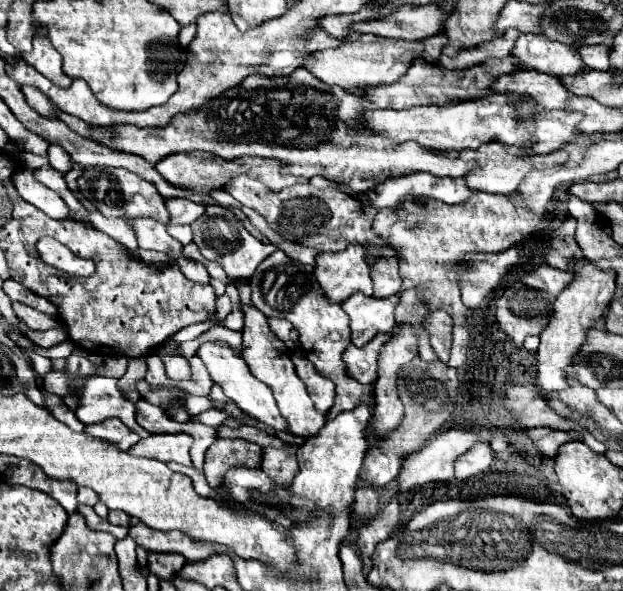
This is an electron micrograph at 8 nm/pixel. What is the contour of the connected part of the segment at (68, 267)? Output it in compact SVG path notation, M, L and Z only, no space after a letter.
M41 238L37 242L37 252L45 264L49 264L69 276L81 278L81 276L91 276L95 272L91 260L83 260L83 258L75 256L69 248L65 248L61 242L57 242L53 238Z

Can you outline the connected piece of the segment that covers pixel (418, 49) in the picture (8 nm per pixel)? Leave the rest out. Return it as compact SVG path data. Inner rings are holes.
M363 34L357 42L343 42L335 50L323 50L323 52L315 52L307 56L303 66L315 78L319 78L321 82L329 86L341 86L345 90L383 86L383 84L393 84L399 78L403 78L415 58L433 58L431 64L437 64L439 50L445 44L449 44L447 36L431 36L421 42L403 42L403 40L383 38L377 34Z

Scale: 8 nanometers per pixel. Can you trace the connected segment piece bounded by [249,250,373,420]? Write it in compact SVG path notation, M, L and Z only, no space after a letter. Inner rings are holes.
M277 250L257 266L255 274L249 278L249 286L253 306L265 316L281 316L285 320L291 320L291 324L299 332L299 344L305 352L305 358L317 368L323 378L333 380L337 394L333 408L327 412L327 420L333 420L343 410L355 408L357 400L365 400L373 406L373 388L369 384L359 384L357 380L349 378L341 360L343 350L351 344L349 316L345 316L341 304L329 304L325 296L321 296L321 288L313 280L313 266L293 262L285 256L285 252Z

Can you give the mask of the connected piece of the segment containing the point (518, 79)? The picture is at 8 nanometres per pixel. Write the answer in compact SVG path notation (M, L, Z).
M521 70L515 72L515 76L501 76L501 80L497 80L495 92L517 92L521 98L531 96L545 110L565 108L567 100L573 98L559 78L537 70Z

